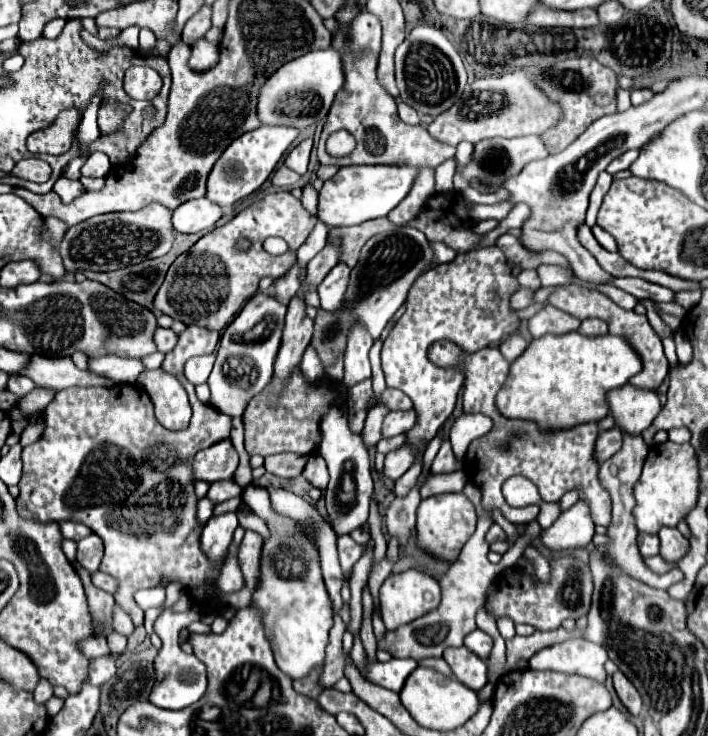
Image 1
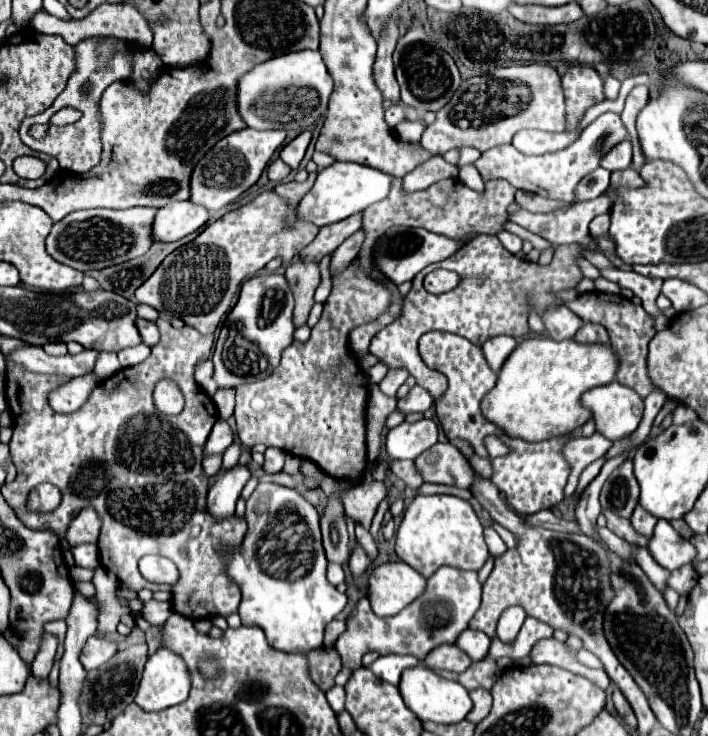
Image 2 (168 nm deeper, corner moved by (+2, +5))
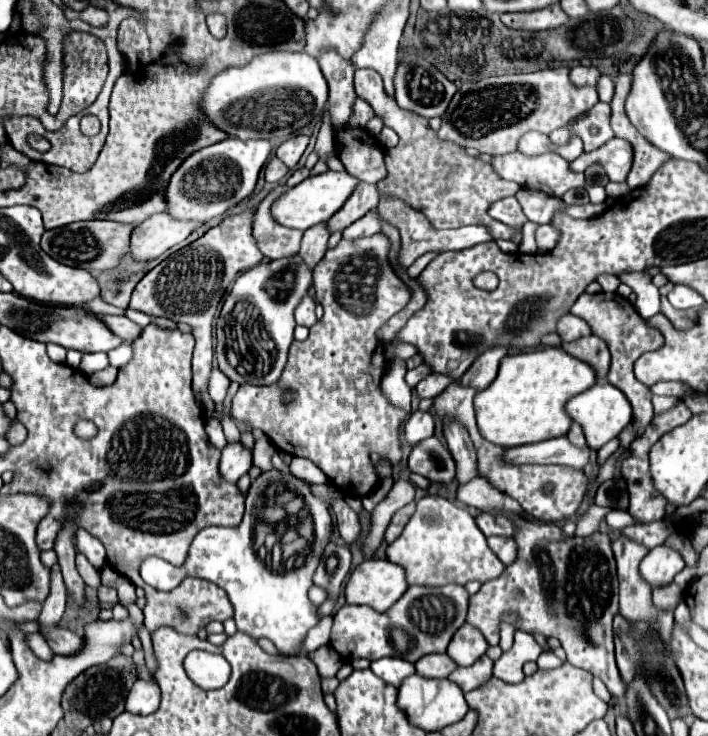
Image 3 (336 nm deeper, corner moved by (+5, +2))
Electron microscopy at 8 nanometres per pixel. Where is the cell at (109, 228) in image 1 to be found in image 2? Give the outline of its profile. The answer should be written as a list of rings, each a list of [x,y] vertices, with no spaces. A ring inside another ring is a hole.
[[[127,208],[127,210],[75,210],[53,224],[47,238],[47,252],[61,264],[75,270],[101,270],[125,260],[143,256],[153,244],[153,218],[157,208]]]

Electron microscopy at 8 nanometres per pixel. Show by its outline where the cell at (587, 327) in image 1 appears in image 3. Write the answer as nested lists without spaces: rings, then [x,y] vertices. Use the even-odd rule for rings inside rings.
[[[590,335],[590,337],[582,337],[574,343],[562,343],[562,349],[568,355],[588,363],[594,369],[598,381],[606,379],[606,373],[610,367],[610,353],[602,339],[598,339],[596,335]]]

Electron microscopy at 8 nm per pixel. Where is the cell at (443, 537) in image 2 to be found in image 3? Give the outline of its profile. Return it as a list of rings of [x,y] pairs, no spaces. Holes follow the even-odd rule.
[[[426,495],[418,501],[416,513],[406,523],[402,535],[388,545],[386,555],[388,561],[404,569],[408,585],[442,587],[446,583],[484,583],[500,577],[506,569],[506,565],[488,547],[486,537],[478,529],[470,511],[438,495]]]

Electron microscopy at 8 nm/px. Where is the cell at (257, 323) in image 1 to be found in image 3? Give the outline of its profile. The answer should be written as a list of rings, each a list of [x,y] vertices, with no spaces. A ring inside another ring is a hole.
[[[300,255],[262,261],[236,279],[216,321],[216,359],[220,371],[230,377],[230,381],[272,385],[280,379],[294,339],[294,309],[310,285],[312,269]]]

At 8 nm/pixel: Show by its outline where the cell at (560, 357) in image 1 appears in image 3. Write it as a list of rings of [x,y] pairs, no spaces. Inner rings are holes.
[[[544,347],[532,353],[506,355],[500,361],[500,371],[492,385],[474,395],[478,431],[486,441],[504,449],[566,435],[572,425],[572,419],[564,411],[566,401],[590,389],[594,383],[594,369],[568,355],[562,347]]]

